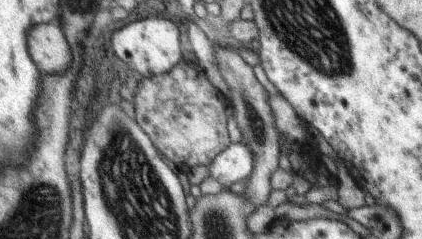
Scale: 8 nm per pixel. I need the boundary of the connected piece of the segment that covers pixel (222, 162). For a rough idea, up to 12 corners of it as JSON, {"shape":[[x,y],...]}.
{"shape":[[232,143],[208,163],[222,187],[247,177],[252,152]]}

